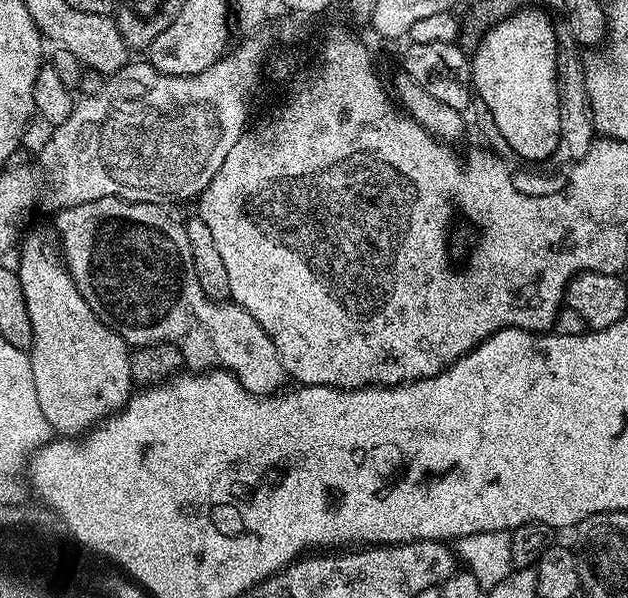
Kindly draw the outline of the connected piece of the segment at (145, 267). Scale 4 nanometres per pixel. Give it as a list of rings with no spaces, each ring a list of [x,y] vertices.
[[[125,198],[90,200],[86,204],[65,206],[64,209],[55,211],[57,234],[55,237],[58,239],[58,249],[64,265],[68,267],[68,273],[72,275],[74,284],[82,296],[82,300],[86,300],[86,304],[90,304],[90,308],[98,316],[98,320],[102,320],[111,330],[118,332],[118,336],[122,336],[122,340],[128,343],[129,347],[135,348],[146,344],[169,342],[180,349],[185,363],[193,371],[226,370],[231,372],[252,394],[277,393],[285,385],[283,382],[286,382],[286,375],[282,360],[278,356],[278,348],[274,348],[274,340],[270,340],[270,336],[262,328],[262,324],[258,324],[258,320],[254,320],[254,316],[250,316],[250,312],[246,312],[235,302],[231,300],[215,302],[205,296],[202,292],[202,284],[198,284],[198,276],[194,276],[194,260],[190,256],[190,240],[186,240],[184,226],[181,223],[176,223],[166,211],[164,206],[156,206],[153,202],[128,202]]]

